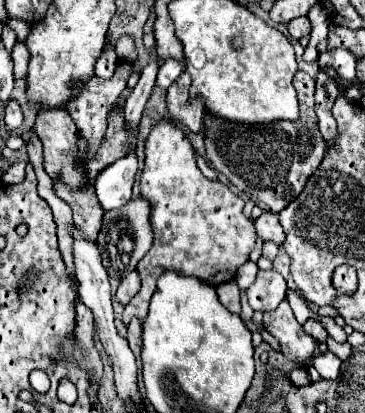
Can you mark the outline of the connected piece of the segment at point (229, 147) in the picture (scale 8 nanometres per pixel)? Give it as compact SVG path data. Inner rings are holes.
M299 70L293 78L299 98L299 118L295 122L267 122L267 124L241 124L229 122L205 112L205 150L211 168L221 172L233 186L245 192L265 212L281 212L295 200L309 176L321 164L327 144L317 128L315 116L315 80Z

